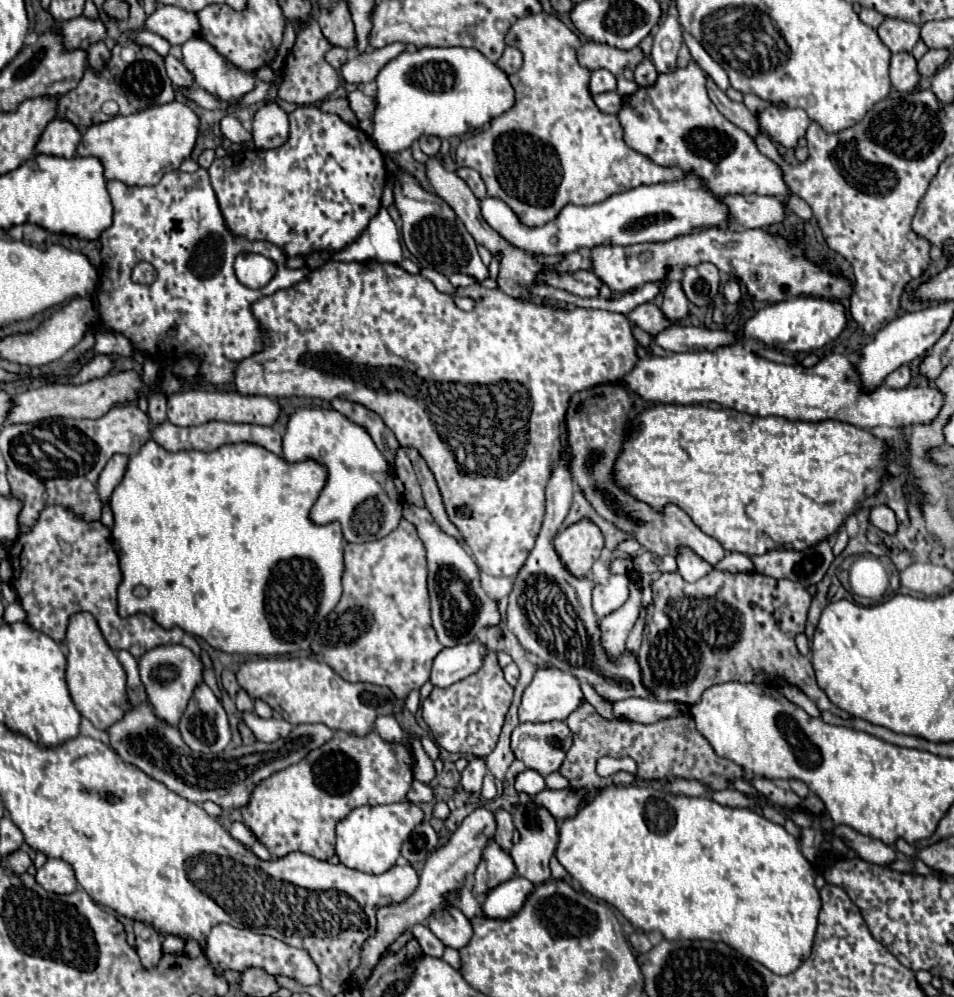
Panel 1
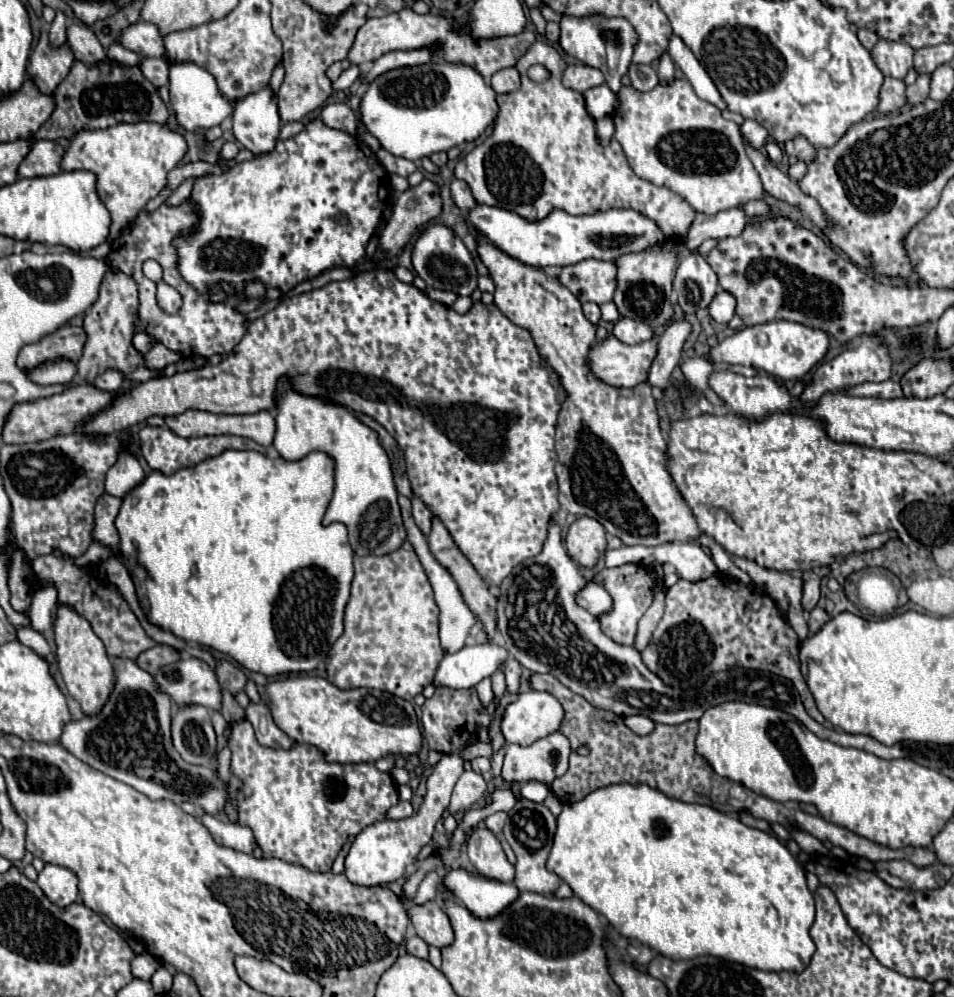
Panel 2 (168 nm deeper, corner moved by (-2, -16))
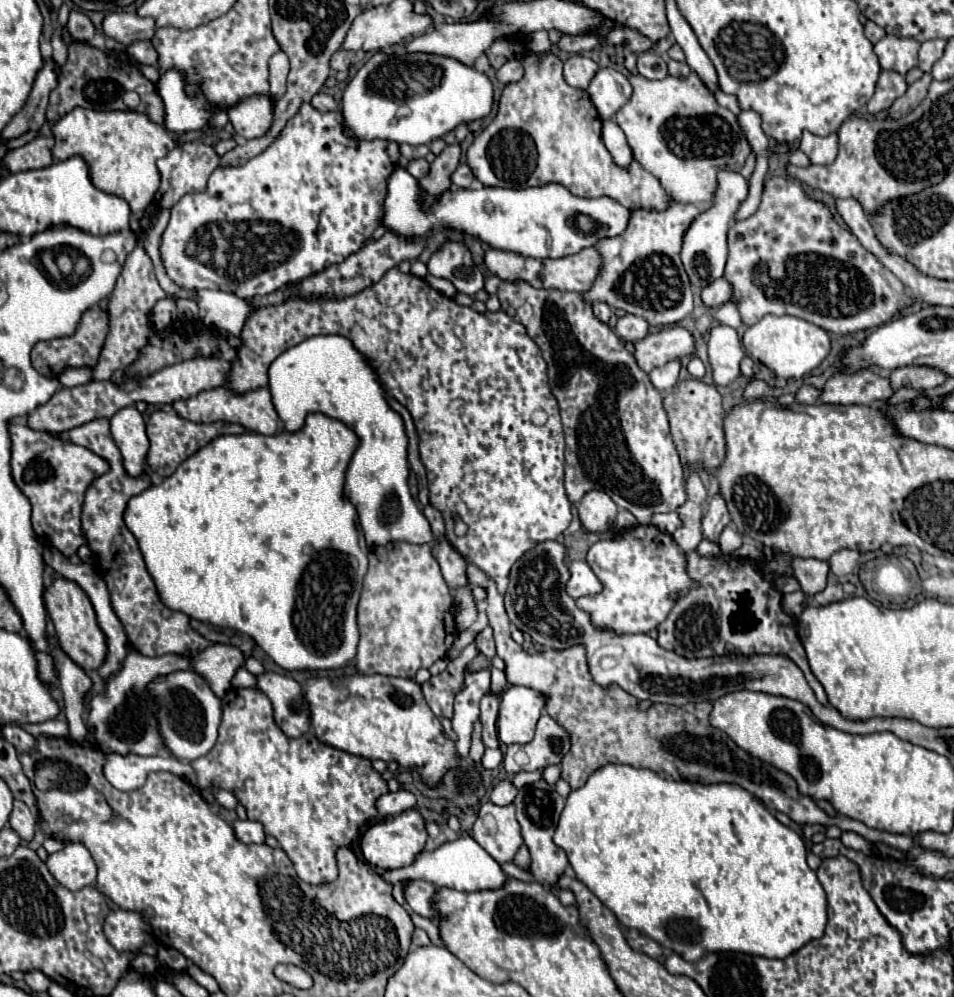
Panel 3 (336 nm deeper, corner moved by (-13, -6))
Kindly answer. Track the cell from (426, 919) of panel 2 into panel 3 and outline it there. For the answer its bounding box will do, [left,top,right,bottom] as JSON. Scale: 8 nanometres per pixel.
[405,880,437,918]

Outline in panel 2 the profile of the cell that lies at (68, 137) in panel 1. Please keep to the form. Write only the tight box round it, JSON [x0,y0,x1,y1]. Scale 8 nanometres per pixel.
[18,140,66,178]

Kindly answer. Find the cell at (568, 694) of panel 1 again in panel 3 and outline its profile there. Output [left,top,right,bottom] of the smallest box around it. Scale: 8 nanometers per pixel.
[497,686,545,744]

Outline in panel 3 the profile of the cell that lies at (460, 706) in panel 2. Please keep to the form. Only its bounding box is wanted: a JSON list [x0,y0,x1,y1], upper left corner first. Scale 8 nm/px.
[421,644,478,718]

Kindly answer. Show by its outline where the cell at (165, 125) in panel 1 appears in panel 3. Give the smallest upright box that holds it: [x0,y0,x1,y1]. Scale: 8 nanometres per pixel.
[51,108,175,212]

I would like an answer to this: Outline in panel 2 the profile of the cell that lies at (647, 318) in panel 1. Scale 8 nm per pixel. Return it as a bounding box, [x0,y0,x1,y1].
[612,318,656,344]

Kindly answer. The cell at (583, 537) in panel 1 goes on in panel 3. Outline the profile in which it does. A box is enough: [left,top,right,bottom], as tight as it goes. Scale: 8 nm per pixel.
[579,490,617,532]

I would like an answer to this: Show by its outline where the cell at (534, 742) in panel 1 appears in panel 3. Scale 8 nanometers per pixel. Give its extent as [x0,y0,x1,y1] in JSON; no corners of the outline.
[503,714,569,774]

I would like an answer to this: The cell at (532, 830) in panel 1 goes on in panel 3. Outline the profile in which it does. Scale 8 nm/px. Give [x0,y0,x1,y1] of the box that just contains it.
[501,780,567,884]

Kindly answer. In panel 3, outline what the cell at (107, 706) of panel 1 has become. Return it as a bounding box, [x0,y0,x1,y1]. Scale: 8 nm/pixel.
[43,576,107,670]

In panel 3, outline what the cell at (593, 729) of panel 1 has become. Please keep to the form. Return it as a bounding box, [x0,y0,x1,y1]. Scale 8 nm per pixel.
[467,562,915,850]

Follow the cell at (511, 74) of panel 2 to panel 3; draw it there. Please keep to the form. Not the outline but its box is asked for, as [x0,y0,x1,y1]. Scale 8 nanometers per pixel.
[497,60,523,84]

